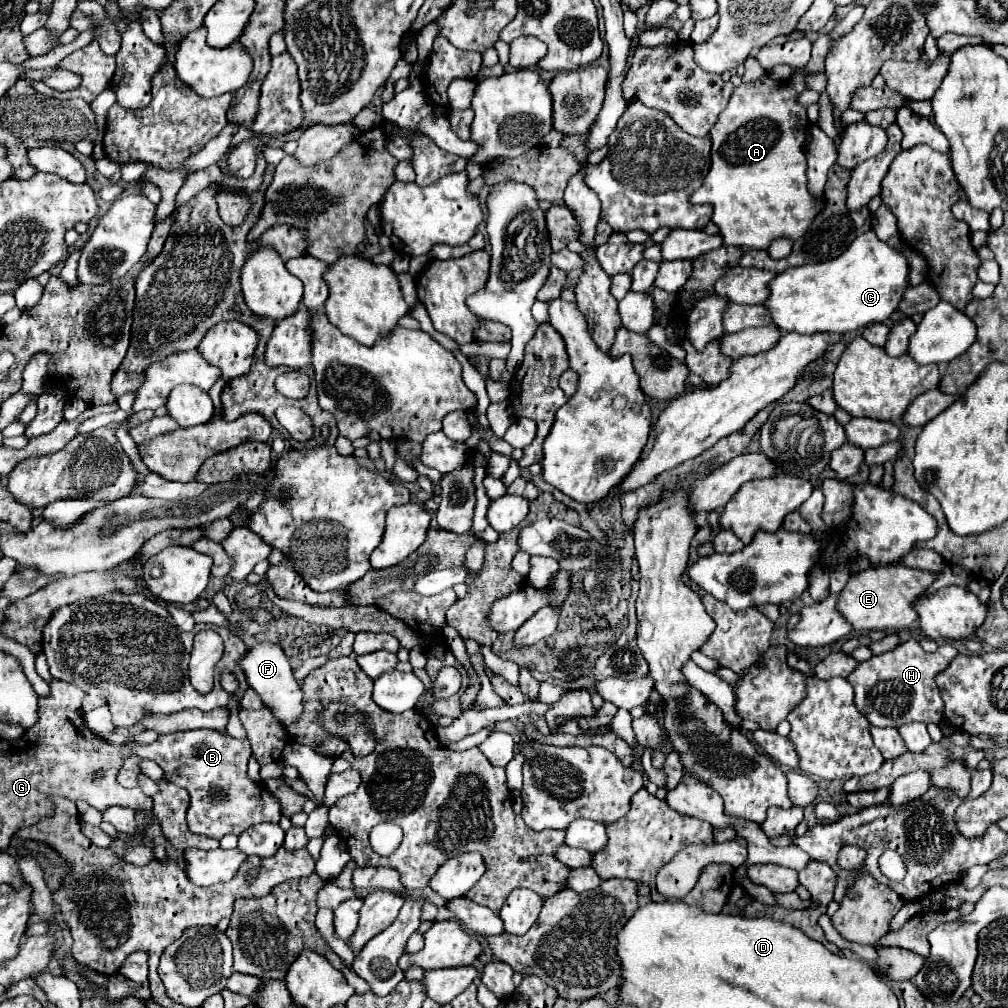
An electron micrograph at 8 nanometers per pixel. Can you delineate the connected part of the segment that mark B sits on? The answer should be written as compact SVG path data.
M191 729L159 735L153 745L145 747L125 743L123 753L155 761L171 783L189 791L191 805L187 811L187 825L193 833L221 839L227 833L241 835L247 827L263 821L279 823L279 799L247 777L247 763L251 757L249 739L235 739L211 729Z

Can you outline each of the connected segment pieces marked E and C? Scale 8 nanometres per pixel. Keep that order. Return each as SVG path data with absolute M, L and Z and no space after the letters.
M885 565L885 567L871 567L863 569L855 575L849 575L847 585L841 589L837 599L837 611L841 617L851 625L853 635L861 635L867 631L897 631L909 627L917 621L913 603L927 591L927 587L935 581L935 575L929 571L915 571L899 565Z
M867 231L837 259L793 267L775 275L769 283L769 297L763 305L781 333L843 335L891 317L907 287L907 271L907 259L903 259L899 251L883 245L875 231Z

